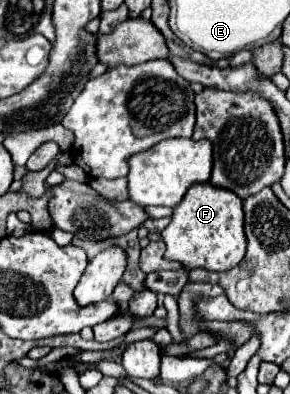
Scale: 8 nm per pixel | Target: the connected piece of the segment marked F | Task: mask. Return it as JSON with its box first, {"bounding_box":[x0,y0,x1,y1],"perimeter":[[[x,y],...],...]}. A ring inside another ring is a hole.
{"bounding_box":[162,182,246,270],"perimeter":[[[202,182],[190,186],[182,202],[174,206],[172,220],[164,228],[162,238],[166,242],[166,258],[178,260],[184,268],[206,268],[206,270],[230,270],[246,254],[246,236],[244,236],[244,212],[242,198],[228,188]]]}

